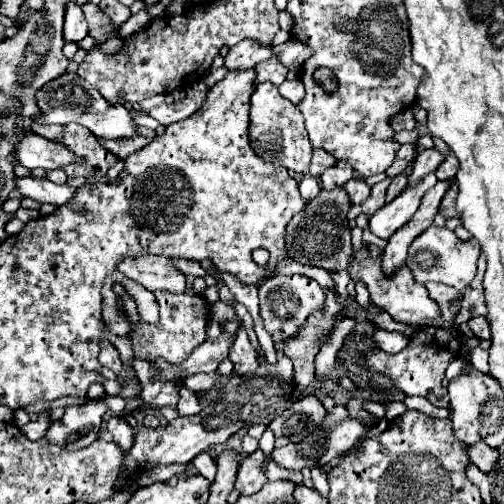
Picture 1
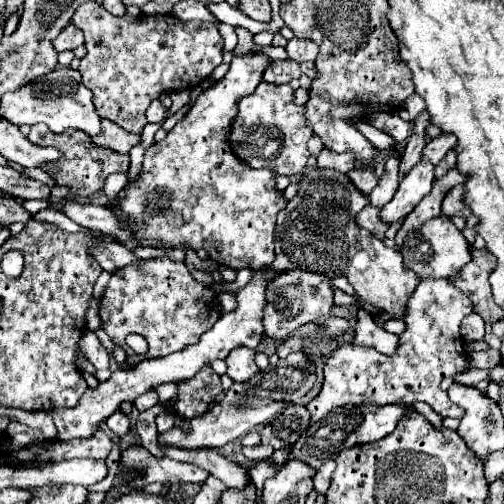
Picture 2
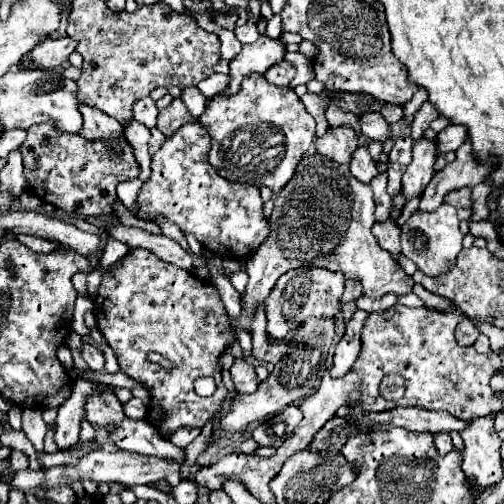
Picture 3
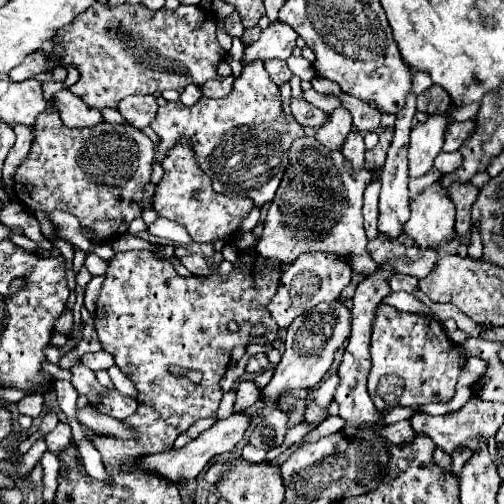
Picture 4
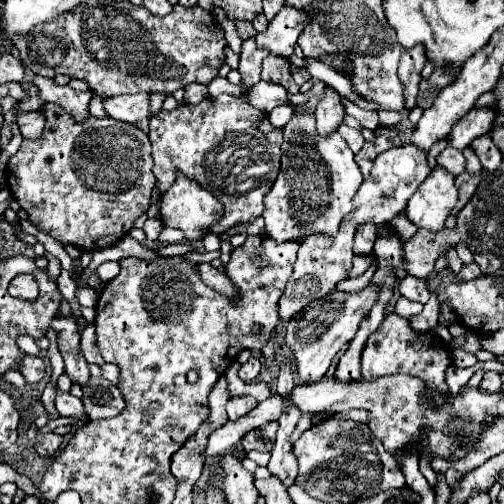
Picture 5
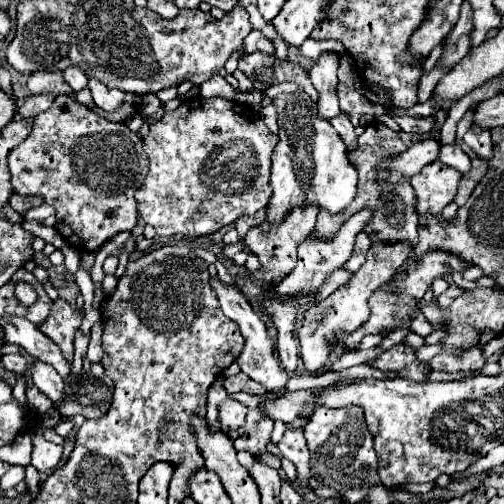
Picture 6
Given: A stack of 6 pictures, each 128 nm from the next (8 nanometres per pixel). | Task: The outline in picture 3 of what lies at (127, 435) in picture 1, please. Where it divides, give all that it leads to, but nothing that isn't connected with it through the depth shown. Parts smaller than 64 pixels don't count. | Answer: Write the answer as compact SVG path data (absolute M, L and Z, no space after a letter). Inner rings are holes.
M94 396L88 402L88 422L104 430L112 430L126 418L122 404L116 396Z

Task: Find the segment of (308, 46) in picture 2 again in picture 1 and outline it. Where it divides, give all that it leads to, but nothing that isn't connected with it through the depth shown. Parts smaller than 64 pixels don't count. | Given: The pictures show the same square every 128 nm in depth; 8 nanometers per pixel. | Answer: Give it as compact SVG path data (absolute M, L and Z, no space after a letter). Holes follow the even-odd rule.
M288 40L280 46L274 46L274 54L276 58L288 68L288 70L298 70L300 64L304 64L304 60L308 58L310 48L304 44L298 44L298 40Z

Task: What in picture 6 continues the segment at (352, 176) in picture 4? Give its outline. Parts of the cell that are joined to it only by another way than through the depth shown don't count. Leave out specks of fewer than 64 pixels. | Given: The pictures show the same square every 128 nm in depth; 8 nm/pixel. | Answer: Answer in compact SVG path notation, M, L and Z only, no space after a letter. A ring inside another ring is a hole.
M304 90L280 94L274 104L278 106L280 140L272 154L270 186L274 192L266 206L266 220L274 226L282 224L296 206L318 206L330 214L340 214L354 200L358 178L356 168L348 160L346 144L328 120L316 116L316 102Z

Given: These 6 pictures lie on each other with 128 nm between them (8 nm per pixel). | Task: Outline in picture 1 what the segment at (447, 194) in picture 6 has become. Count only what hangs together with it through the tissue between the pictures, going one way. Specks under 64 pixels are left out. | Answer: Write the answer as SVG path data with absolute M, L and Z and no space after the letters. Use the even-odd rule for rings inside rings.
M430 226L428 230L424 230L412 244L408 250L408 260L406 266L412 270L414 278L418 284L426 284L426 282L442 282L446 286L456 288L460 294L464 294L464 290L470 286L470 282L476 276L476 266L478 266L478 258L480 258L480 244L476 238L470 240L460 240L452 230L448 228L438 228L438 226Z

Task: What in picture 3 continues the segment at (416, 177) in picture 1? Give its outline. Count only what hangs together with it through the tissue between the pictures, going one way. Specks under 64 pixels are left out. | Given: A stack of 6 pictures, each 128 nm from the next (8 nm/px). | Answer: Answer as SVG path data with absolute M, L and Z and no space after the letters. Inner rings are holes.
M450 124L446 126L442 132L438 132L436 136L436 146L438 146L438 154L446 154L450 150L458 150L460 144L466 140L466 132L464 128Z

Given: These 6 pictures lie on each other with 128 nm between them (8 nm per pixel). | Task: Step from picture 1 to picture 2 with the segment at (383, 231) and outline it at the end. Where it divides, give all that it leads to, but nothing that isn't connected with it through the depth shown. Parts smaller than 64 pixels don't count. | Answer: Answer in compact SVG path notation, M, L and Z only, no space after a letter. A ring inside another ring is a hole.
M420 160L402 180L394 194L394 198L382 208L380 220L386 224L402 222L414 206L426 196L426 192L432 188L434 182L434 166Z

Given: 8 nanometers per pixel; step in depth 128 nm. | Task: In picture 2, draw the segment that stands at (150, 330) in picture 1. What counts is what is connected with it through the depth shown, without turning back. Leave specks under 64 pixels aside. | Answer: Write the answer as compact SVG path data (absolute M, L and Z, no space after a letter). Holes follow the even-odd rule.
M156 258L148 260L148 272L120 268L120 272L112 274L100 302L100 318L104 324L102 328L126 352L128 362L134 366L144 358L168 356L172 352L184 350L188 344L196 344L196 340L200 340L200 336L220 318L220 302L214 290L204 288L192 278L184 262ZM134 332L148 340L146 354L136 354L126 344L126 336Z

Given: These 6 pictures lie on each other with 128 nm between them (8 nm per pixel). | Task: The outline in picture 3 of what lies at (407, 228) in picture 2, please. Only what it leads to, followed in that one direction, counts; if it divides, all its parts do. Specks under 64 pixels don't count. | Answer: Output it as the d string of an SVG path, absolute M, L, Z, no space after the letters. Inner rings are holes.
M468 140L456 150L456 160L450 162L442 172L436 172L430 180L430 184L426 186L426 190L422 192L420 198L420 212L434 212L442 202L444 196L452 190L458 190L462 186L476 186L484 180L484 168L480 168L480 164L476 164L476 160L472 160L472 156L468 156L470 152L470 144Z

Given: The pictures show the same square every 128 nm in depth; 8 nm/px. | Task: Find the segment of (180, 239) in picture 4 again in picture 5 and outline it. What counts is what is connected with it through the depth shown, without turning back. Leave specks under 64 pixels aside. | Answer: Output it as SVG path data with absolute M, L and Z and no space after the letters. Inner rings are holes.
M148 218L146 220L146 224L144 224L144 232L146 232L146 238L148 240L152 240L152 242L156 242L158 240L158 234L162 232L162 228L164 228L164 224L156 218Z

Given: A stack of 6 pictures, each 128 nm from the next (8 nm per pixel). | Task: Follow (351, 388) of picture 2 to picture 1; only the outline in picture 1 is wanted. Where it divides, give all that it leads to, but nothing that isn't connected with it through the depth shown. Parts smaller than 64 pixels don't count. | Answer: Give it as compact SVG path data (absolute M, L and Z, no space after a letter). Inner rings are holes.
M426 284L426 288L432 300L440 304L440 310L442 310L440 320L436 324L428 324L428 328L420 328L420 332L416 332L410 338L410 344L398 354L388 354L382 350L370 352L364 366L390 376L396 382L400 392L410 396L422 396L422 398L428 398L434 406L448 408L448 390L442 386L442 380L444 380L444 370L448 368L450 360L458 356L462 346L462 338L452 324L452 318L455 318L460 311L460 302L456 302L460 296L456 296L454 288L448 288L444 284Z

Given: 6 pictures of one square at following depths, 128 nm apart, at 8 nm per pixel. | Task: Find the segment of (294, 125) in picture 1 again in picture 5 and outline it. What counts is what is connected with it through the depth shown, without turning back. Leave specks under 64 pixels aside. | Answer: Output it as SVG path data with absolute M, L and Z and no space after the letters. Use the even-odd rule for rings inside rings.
M254 38L242 42L242 52L240 52L240 74L242 74L242 84L258 84L260 82L260 72L262 72L262 58L268 54L256 48ZM222 94L218 98L204 98L200 104L180 104L174 110L160 110L150 120L150 134L152 142L152 158L154 158L154 174L160 186L160 194L166 192L176 176L176 168L182 170L186 176L192 176L194 180L200 180L204 188L208 188L222 204L224 204L224 216L216 222L216 228L212 228L214 234L222 234L238 224L246 224L252 218L262 216L264 210L264 196L270 192L278 172L280 172L280 140L282 140L282 128L274 128L268 120L268 114L254 108L246 96L230 96Z

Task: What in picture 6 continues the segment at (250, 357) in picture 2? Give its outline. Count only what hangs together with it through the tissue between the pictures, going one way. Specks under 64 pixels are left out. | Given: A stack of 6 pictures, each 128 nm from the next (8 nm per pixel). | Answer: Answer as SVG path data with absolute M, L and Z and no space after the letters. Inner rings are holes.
M228 398L224 404L220 404L222 432L230 432L230 428L240 428L244 424L246 414L248 414L248 406L244 406L238 400Z

